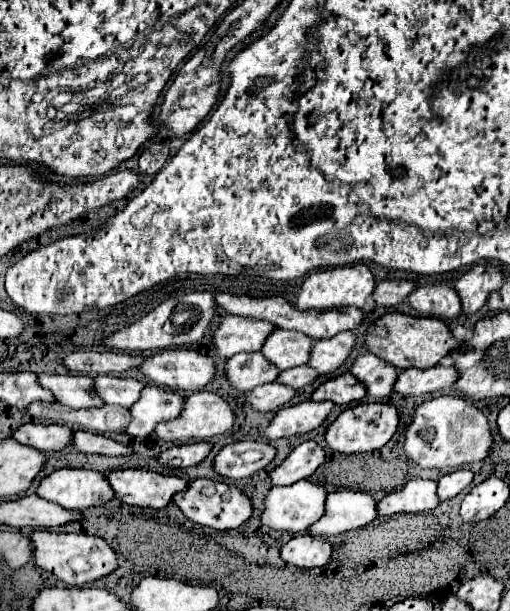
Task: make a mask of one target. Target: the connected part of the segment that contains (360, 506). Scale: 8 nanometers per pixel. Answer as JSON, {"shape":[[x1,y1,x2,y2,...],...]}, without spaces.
{"shape":[[343,489,327,495,325,515,309,527,309,533,315,537,331,537,337,533,365,527,375,517,377,499,373,499,369,493]]}

